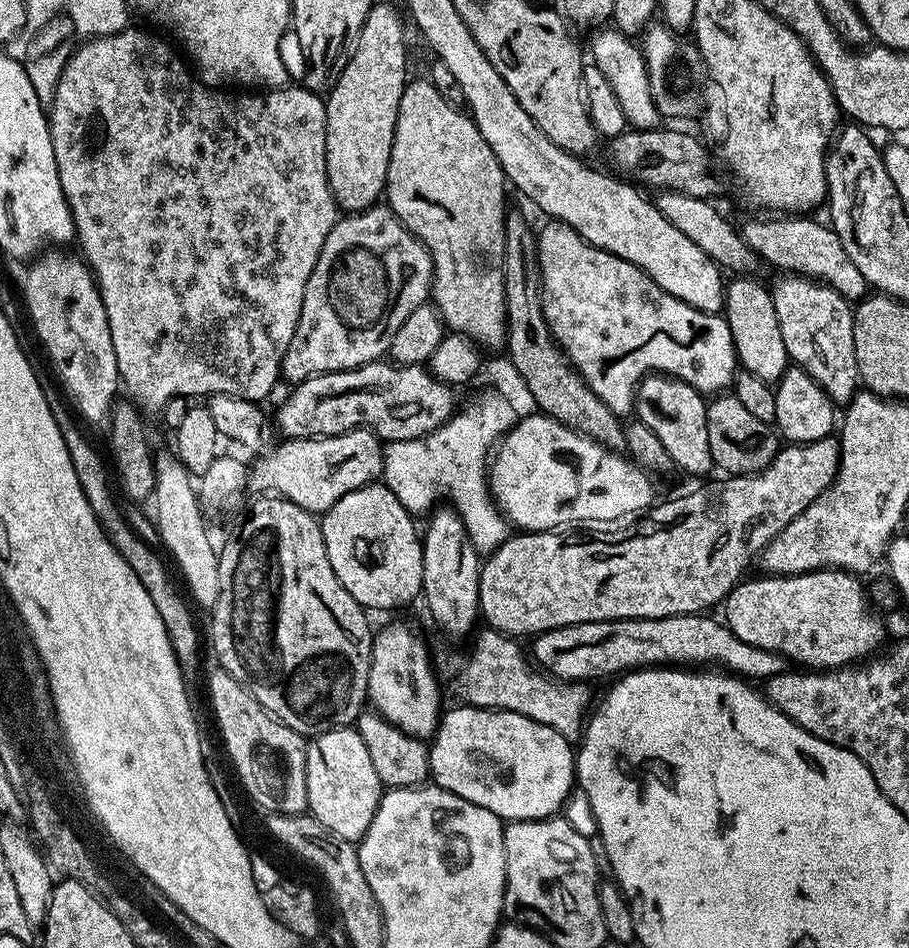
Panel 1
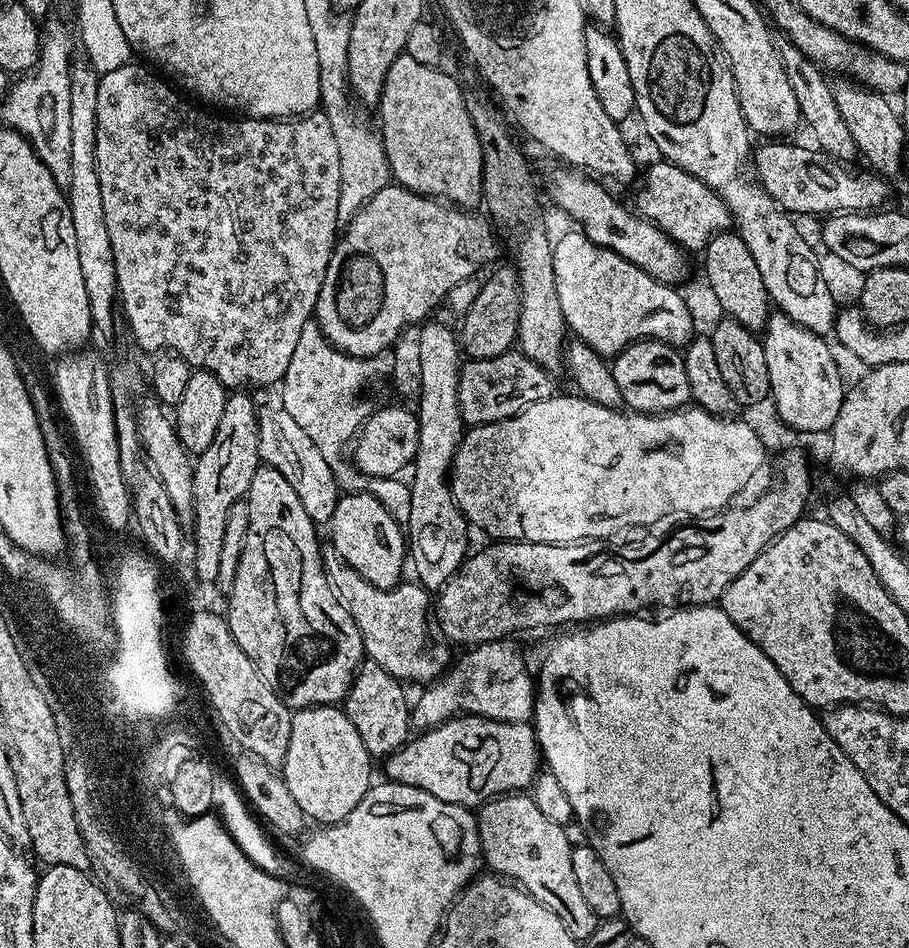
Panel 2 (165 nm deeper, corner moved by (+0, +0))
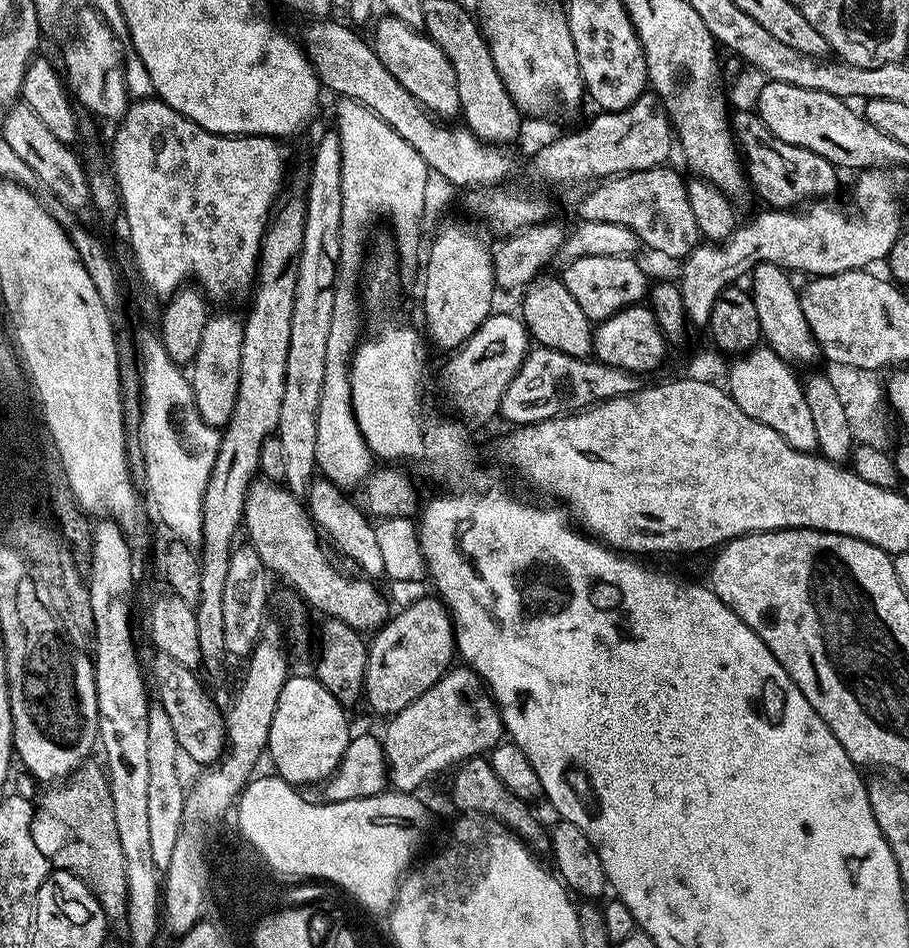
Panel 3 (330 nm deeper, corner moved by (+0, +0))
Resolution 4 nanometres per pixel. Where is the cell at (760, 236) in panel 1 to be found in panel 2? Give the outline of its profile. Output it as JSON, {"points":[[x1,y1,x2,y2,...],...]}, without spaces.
{"points":[[663,158,657,161,657,164,649,166,644,181,643,176,639,181,635,211,650,223,658,225,681,249,689,253,703,253,715,233,726,232,733,227,732,211,718,193,706,186,706,182,694,178,694,174,682,170,677,164,669,164]]}

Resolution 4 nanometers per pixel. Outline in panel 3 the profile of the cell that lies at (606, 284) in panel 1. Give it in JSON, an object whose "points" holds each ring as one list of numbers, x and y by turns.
{"points":[[587,256,571,261,562,273,566,290,574,294,578,306,582,306,582,314,593,322,610,318,618,310,630,304,641,303,650,287,650,280,644,277,637,261,630,256]]}

